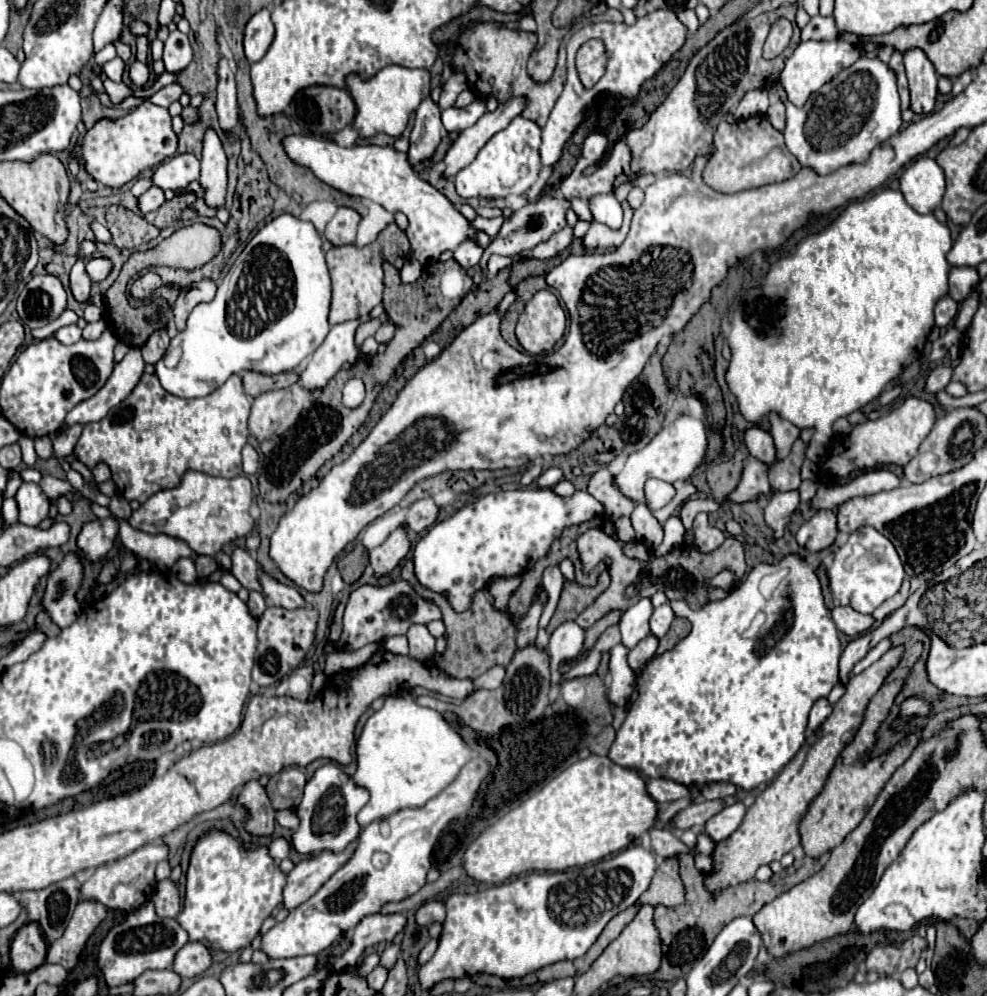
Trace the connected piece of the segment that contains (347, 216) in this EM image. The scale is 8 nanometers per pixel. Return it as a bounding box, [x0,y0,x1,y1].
[325,207,361,245]

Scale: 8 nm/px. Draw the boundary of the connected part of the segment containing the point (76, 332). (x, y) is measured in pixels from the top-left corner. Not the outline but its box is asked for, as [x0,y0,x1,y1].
[55,325,81,345]

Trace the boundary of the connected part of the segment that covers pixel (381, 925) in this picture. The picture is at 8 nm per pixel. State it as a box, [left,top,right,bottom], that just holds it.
[333,913,407,971]

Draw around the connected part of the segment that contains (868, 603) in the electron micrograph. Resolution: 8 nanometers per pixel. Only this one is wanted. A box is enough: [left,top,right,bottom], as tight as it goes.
[827,527,905,613]

